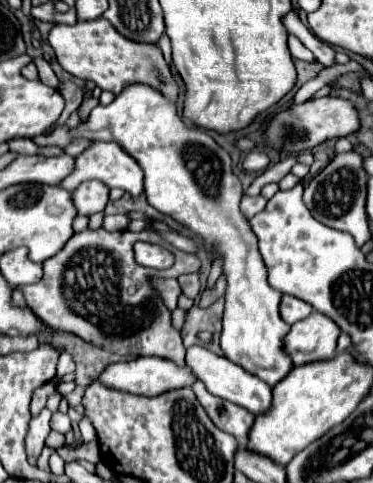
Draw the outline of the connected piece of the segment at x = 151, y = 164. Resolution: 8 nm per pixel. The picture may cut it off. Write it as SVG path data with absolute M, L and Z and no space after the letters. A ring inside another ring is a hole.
M128 85L110 105L96 105L88 121L82 121L76 129L58 125L50 135L36 137L36 145L64 149L72 137L114 141L142 165L148 203L200 237L210 261L222 261L222 275L226 277L222 353L248 373L264 379L270 387L286 377L292 361L282 351L282 339L290 331L290 325L278 313L282 293L266 281L266 267L256 245L256 235L240 211L244 189L232 171L230 155L206 131L186 125L178 117L176 107L148 85ZM214 183L218 185L216 191Z

